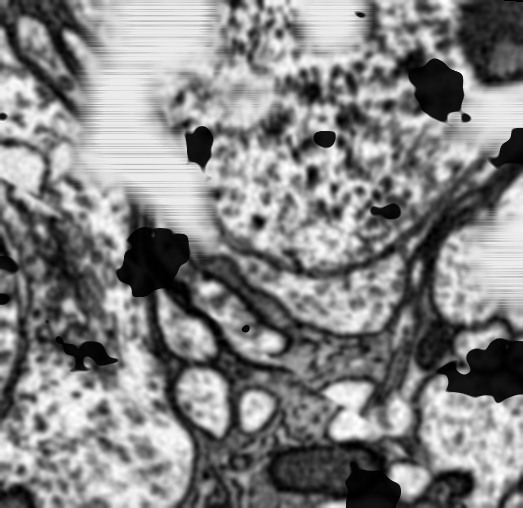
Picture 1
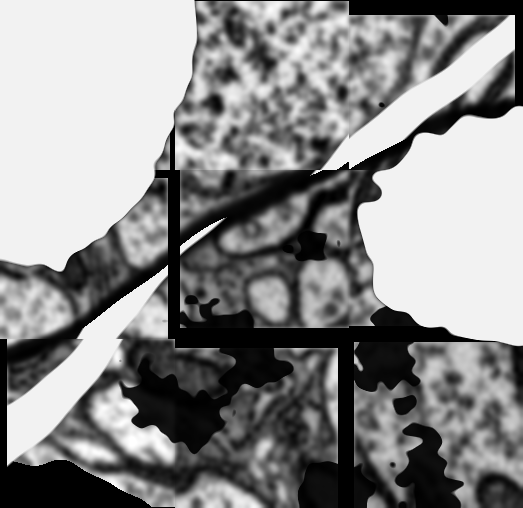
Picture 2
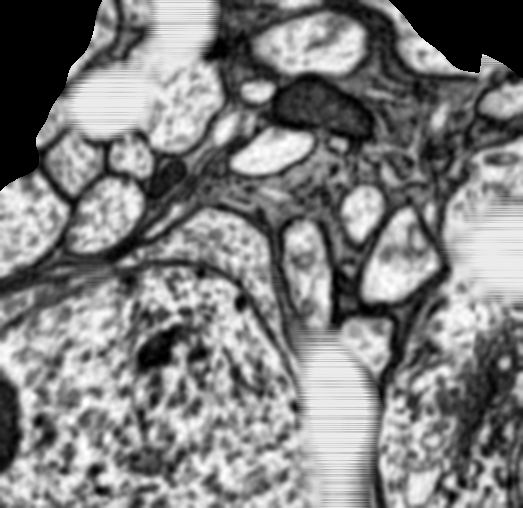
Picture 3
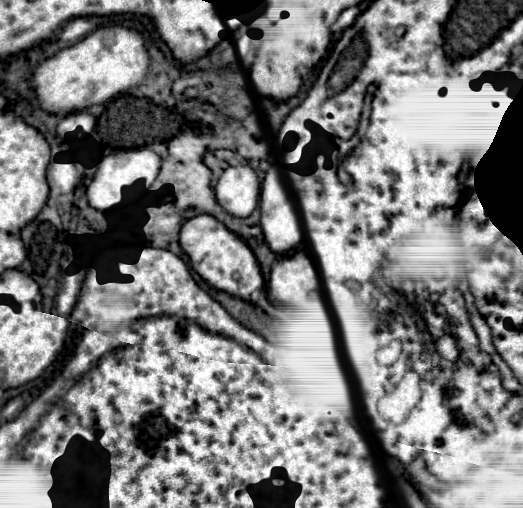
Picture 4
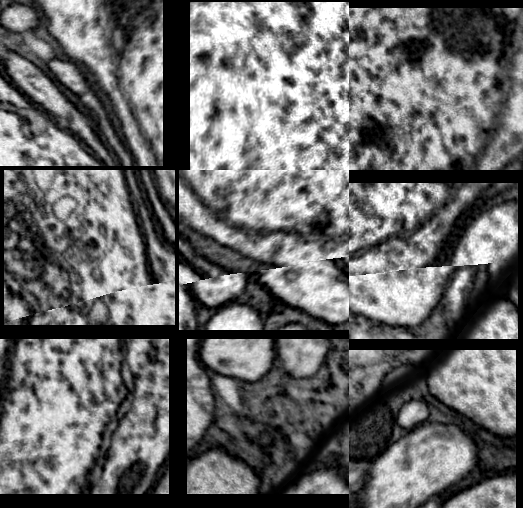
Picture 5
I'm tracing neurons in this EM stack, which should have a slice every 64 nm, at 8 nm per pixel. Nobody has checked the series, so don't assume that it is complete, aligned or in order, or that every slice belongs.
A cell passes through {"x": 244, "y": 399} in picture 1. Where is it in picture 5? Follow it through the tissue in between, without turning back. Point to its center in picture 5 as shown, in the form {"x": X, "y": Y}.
{"x": 302, "y": 345}

